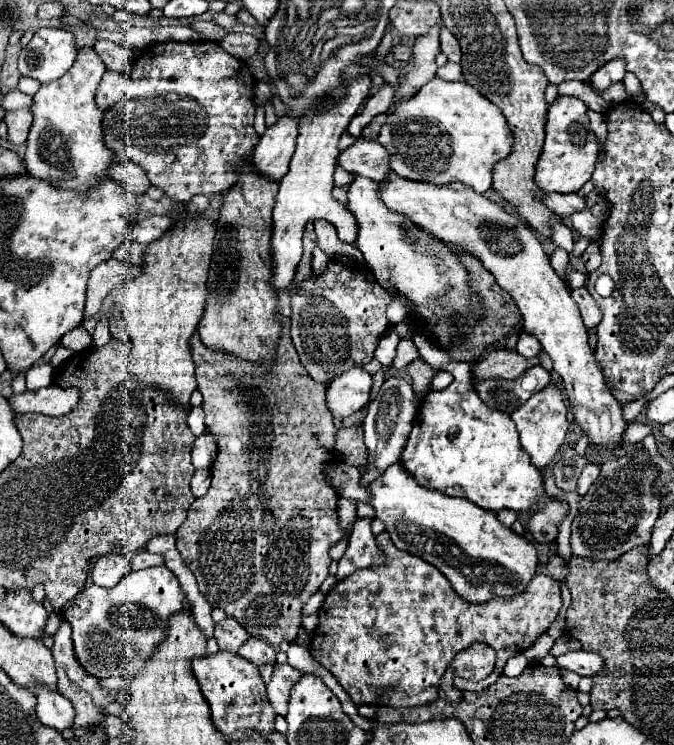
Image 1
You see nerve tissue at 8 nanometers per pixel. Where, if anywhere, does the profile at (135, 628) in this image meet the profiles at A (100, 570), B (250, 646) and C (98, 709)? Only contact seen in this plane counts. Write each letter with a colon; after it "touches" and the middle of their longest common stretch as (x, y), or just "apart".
A: touches (113, 585)
B: apart
C: touches (74, 652)

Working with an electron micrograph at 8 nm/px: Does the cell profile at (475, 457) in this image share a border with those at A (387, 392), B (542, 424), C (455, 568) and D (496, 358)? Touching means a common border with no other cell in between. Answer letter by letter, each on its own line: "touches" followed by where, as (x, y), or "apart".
A: touches (408, 436)
B: touches (523, 447)
C: touches (442, 492)
D: touches (470, 371)

